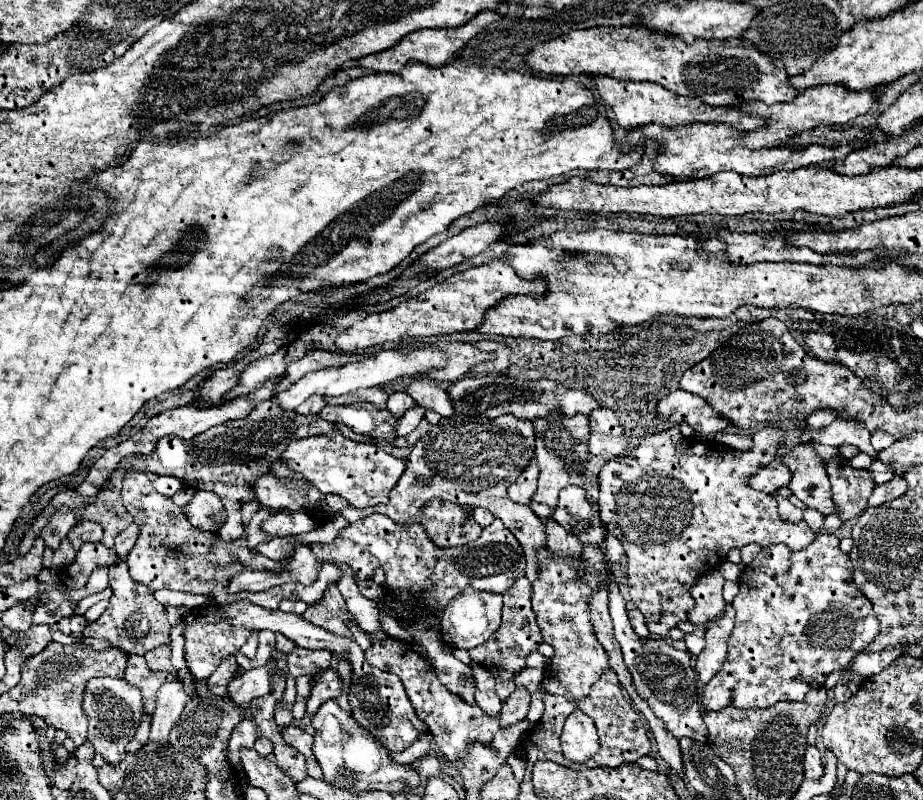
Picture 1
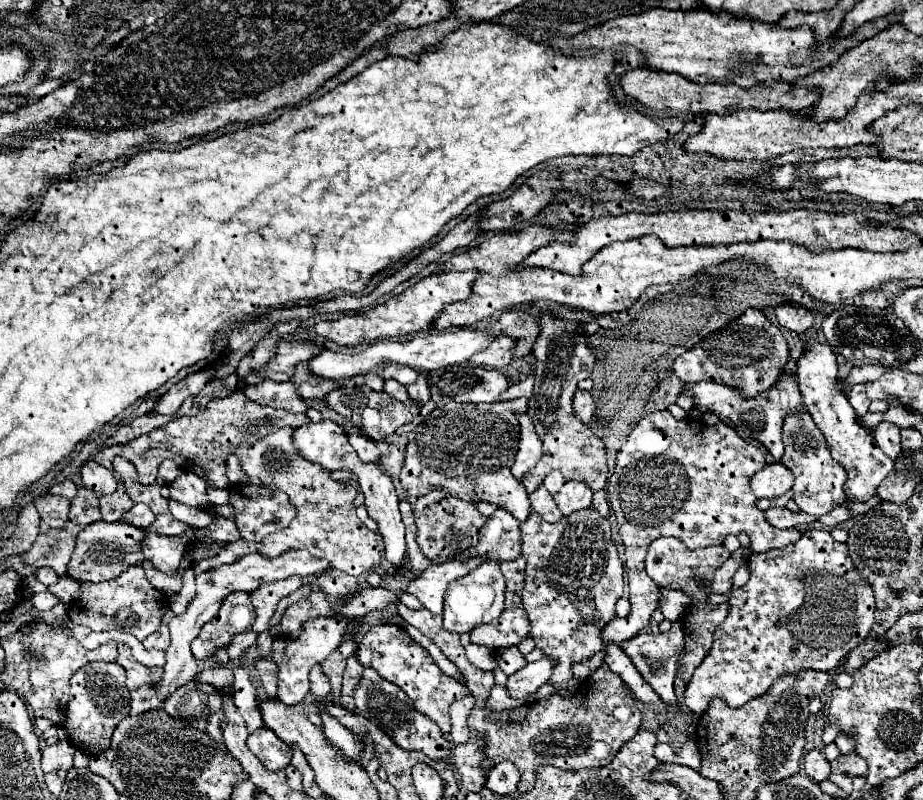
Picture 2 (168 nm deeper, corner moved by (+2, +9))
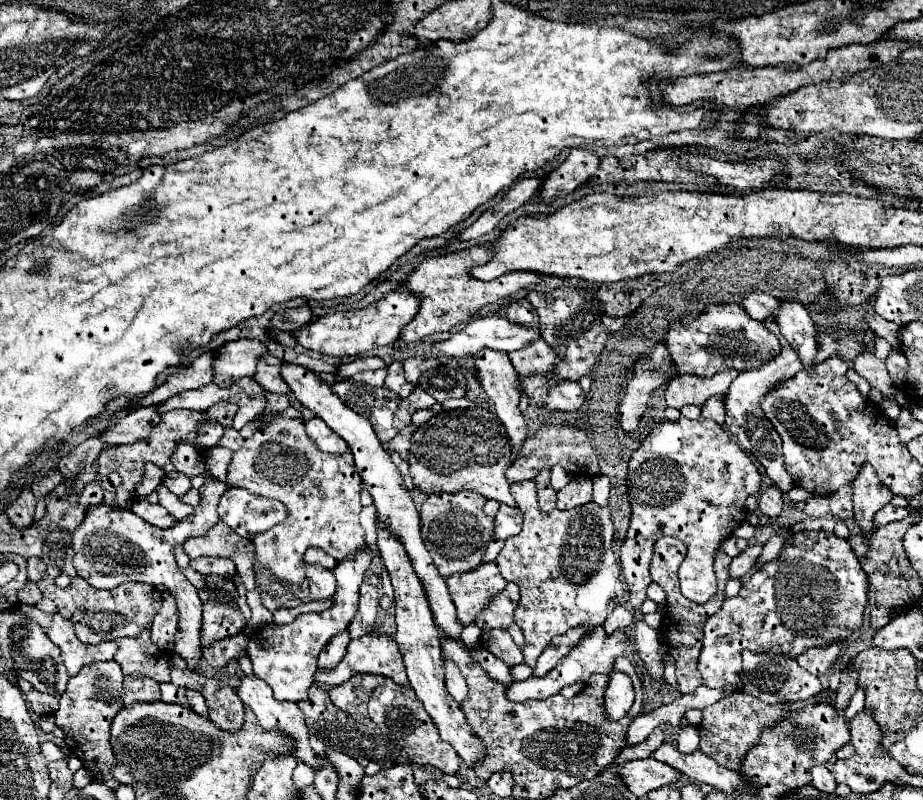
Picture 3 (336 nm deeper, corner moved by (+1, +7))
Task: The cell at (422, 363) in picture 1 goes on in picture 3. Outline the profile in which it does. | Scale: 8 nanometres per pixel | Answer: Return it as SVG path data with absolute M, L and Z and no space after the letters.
M475 317L467 323L465 331L459 331L455 333L451 339L447 341L441 341L441 343L435 343L435 351L437 355L449 355L449 357L473 357L477 351L481 351L483 347L489 347L489 349L497 349L497 351L505 351L505 353L511 353L511 351L517 351L517 349L523 349L525 345L533 343L541 339L541 331L539 329L533 329L533 327L523 327L523 325L517 325L517 323L511 323L503 317Z

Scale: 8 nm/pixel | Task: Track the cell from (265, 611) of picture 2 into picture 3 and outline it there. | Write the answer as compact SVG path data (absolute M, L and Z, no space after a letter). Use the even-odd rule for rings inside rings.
M275 417L263 431L245 439L229 463L227 485L247 489L257 497L277 499L289 511L281 525L253 537L257 547L255 571L269 567L275 573L277 581L271 583L275 593L287 595L299 591L299 583L305 579L303 553L307 547L321 547L341 561L365 545L365 533L359 525L361 477L355 465L347 463L341 455L319 451L305 433L303 419ZM287 581L291 587L285 587Z

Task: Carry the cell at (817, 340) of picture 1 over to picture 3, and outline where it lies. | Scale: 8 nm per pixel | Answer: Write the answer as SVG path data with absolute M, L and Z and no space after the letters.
M751 293L741 301L741 307L747 311L749 317L765 321L773 317L773 311L779 307L779 301L767 293Z

